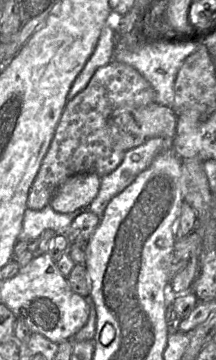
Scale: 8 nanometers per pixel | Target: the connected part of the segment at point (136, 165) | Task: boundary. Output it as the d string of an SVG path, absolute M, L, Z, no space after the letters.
M151 138L142 145L125 152L120 165L110 174L101 177L100 189L88 210L100 218L108 203L133 183L159 154L173 150L171 139Z

